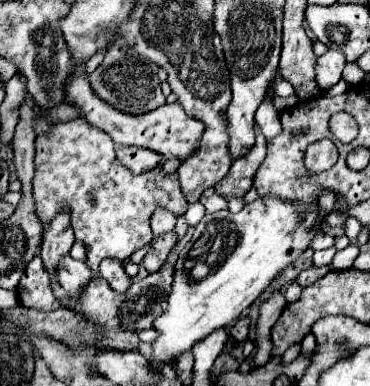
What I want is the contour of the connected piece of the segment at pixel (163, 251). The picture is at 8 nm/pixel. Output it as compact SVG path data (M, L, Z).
M175 231L165 233L165 235L161 235L159 239L155 239L151 251L149 251L149 253L145 255L145 259L143 259L145 269L147 269L149 273L159 271L161 265L165 263L165 259L167 259L167 255L173 251L175 245L177 245L177 235L175 235Z

